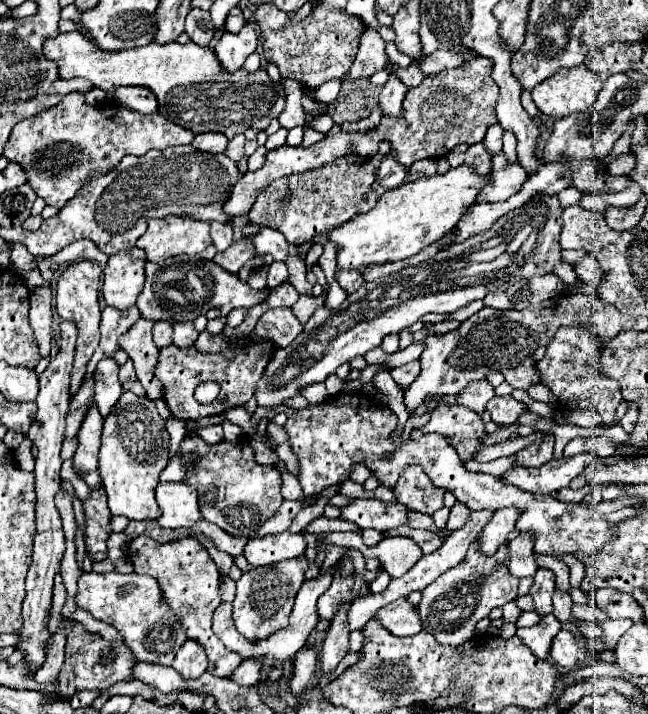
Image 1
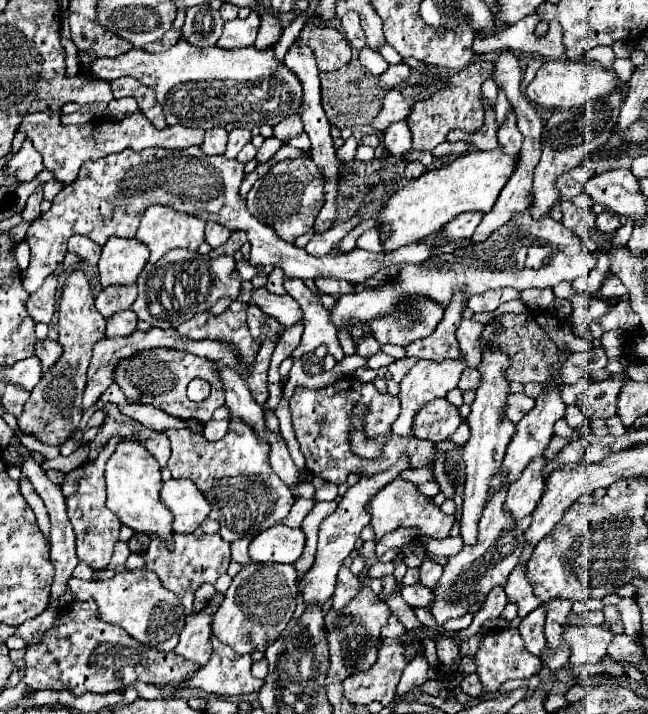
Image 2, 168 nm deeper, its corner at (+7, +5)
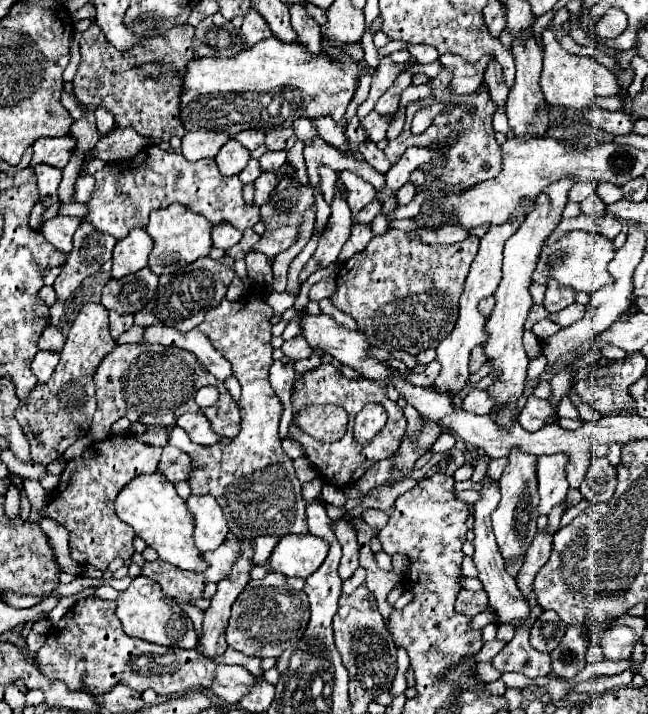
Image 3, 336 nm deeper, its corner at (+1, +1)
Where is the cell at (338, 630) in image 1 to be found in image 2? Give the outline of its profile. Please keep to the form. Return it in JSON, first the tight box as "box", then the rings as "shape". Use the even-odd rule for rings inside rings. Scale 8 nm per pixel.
{"box":[332,567,362,609],"shape":[[[340,567],[338,571],[338,581],[336,581],[336,591],[332,595],[332,607],[342,609],[356,593],[362,589],[362,579],[356,577],[350,567]]]}

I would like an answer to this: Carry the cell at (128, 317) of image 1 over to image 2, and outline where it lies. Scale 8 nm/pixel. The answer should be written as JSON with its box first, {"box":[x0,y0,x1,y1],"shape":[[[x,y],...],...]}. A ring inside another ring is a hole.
{"box":[96,283,136,317],"shape":[[[136,283],[134,285],[112,285],[98,293],[96,297],[96,309],[110,317],[112,313],[118,313],[122,309],[130,309],[130,305],[136,299]]]}

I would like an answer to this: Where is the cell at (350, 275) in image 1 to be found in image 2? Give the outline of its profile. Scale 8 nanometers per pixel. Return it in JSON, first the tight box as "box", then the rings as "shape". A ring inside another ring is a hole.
{"box":[316,277,354,297],"shape":[[[318,277],[316,281],[316,287],[320,293],[324,295],[332,295],[332,297],[340,297],[340,295],[346,295],[346,293],[354,293],[354,285],[350,281],[342,281],[342,279],[326,279],[326,277]]]}

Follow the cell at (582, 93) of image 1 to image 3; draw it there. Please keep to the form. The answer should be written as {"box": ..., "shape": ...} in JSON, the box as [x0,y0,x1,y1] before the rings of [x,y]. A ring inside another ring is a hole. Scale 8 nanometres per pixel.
{"box":[540,31,620,111],"shape":[[[544,31],[544,69],[540,77],[540,89],[544,93],[544,99],[552,107],[564,107],[570,111],[588,111],[594,107],[594,99],[598,97],[610,97],[620,91],[618,77],[608,71],[604,65],[590,57],[578,57],[560,47],[560,43],[554,39],[552,31]]]}

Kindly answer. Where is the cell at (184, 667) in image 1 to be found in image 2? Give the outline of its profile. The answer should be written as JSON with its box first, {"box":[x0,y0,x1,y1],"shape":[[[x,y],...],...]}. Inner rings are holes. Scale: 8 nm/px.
{"box":[174,591,224,665],"shape":[[[216,591],[214,597],[206,603],[206,607],[202,611],[190,613],[186,617],[186,625],[180,633],[180,643],[174,649],[176,653],[180,653],[188,661],[196,661],[198,665],[204,665],[210,659],[210,655],[212,655],[210,625],[212,625],[212,617],[218,611],[222,601],[224,601],[224,593]]]}

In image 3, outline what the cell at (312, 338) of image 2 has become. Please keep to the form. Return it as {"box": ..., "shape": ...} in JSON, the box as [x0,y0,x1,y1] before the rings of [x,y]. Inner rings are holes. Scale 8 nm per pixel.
{"box":[330,229,480,355],"shape":[[[388,229],[384,235],[374,235],[364,251],[346,261],[346,277],[342,275],[342,283],[338,283],[330,301],[336,309],[350,313],[358,329],[366,333],[368,343],[378,349],[406,351],[410,355],[432,349],[454,329],[454,321],[458,319],[458,297],[464,289],[470,263],[478,253],[478,241],[480,239],[470,233],[464,241],[454,245],[424,245],[404,231]]]}

